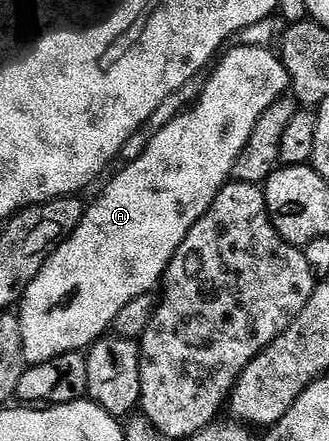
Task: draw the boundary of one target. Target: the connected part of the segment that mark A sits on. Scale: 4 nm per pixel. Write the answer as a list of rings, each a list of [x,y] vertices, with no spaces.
[[[239,45],[233,49],[227,49],[217,59],[218,71],[206,78],[206,87],[198,101],[176,116],[172,124],[156,132],[135,162],[121,167],[122,171],[103,188],[102,195],[85,207],[82,223],[59,244],[44,268],[40,268],[36,280],[28,284],[17,311],[27,363],[85,351],[113,327],[124,304],[132,304],[136,296],[151,293],[161,283],[176,248],[180,248],[184,236],[208,212],[216,195],[233,175],[236,156],[248,144],[256,120],[264,116],[264,108],[272,108],[275,100],[287,93],[290,76],[273,49]]]

